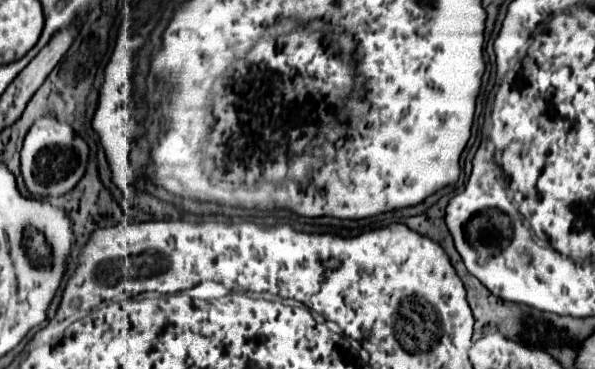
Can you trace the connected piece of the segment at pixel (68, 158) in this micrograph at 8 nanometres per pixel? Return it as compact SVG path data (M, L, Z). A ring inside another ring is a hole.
M54 117L38 119L22 145L20 151L20 173L26 189L36 197L60 197L74 189L80 177L86 171L88 163L88 145L82 137L76 137L72 127Z

